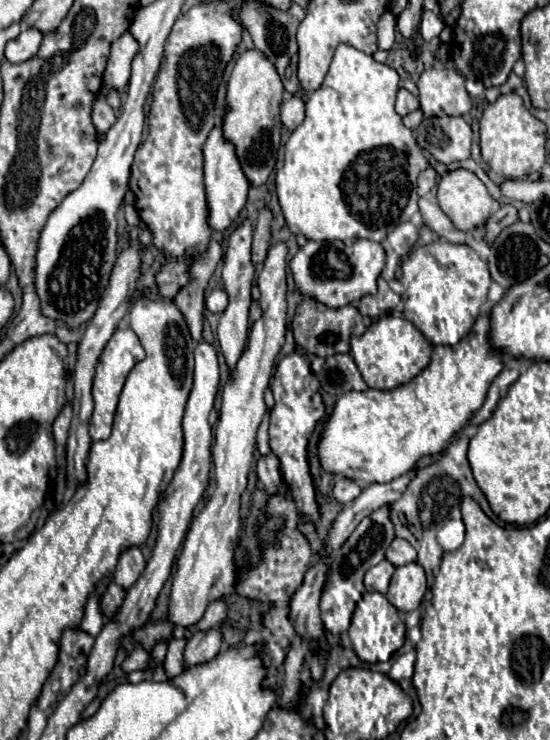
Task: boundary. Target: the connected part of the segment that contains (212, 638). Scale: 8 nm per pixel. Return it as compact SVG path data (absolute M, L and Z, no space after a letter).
M208 629L206 633L194 633L184 649L184 667L196 667L200 663L212 661L220 653L220 645L222 635L216 629Z

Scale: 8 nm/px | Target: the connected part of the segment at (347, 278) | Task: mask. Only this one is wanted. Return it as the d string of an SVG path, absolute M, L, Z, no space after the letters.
M358 239L346 247L342 241L308 241L290 261L296 291L304 299L316 299L326 307L344 307L360 301L364 295L376 295L376 279L384 267L384 249L380 243Z

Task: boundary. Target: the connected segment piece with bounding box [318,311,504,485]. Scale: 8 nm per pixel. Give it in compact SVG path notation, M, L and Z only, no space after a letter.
M488 311L478 317L472 331L456 345L438 345L434 347L430 365L416 375L412 381L392 389L392 391L378 391L366 389L362 393L350 391L336 401L334 413L330 415L328 423L324 425L322 439L318 443L318 457L326 471L354 479L358 483L388 483L398 479L400 475L414 469L416 461L422 457L436 457L440 455L450 439L468 425L472 415L482 407L490 383L496 375L504 369L500 351L492 351L488 347Z

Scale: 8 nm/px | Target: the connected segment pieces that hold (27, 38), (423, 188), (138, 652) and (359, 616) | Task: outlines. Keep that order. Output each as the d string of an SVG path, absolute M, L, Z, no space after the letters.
M24 27L22 33L6 45L6 59L10 63L20 63L20 61L32 59L32 55L36 55L36 51L40 47L40 41L42 41L40 31L36 31L34 27Z
M428 167L426 171L420 173L420 177L418 177L418 193L420 193L420 197L430 193L430 189L436 185L436 177L438 177L438 173L432 167Z
M136 647L122 663L124 671L136 671L136 669L146 669L150 663L150 653L144 647Z
M364 593L362 601L356 605L356 611L352 615L348 637L354 645L356 655L364 663L380 663L388 661L404 645L406 627L398 617L398 609L382 593Z

